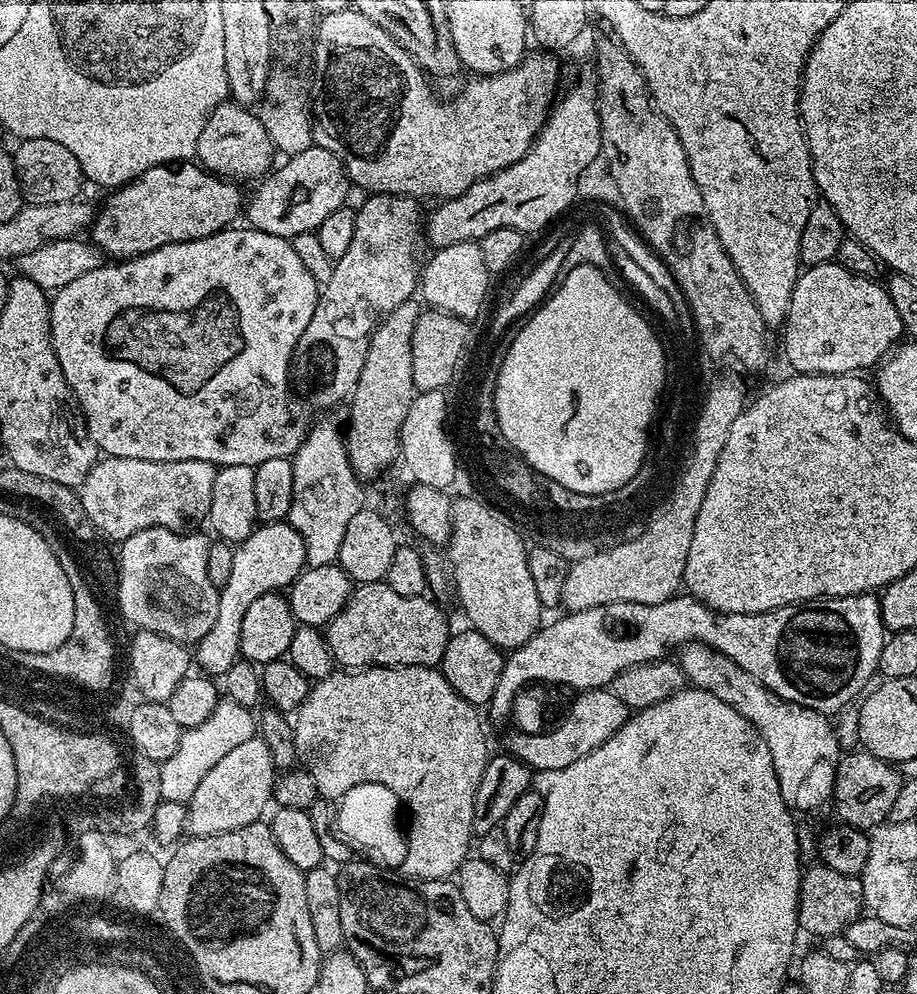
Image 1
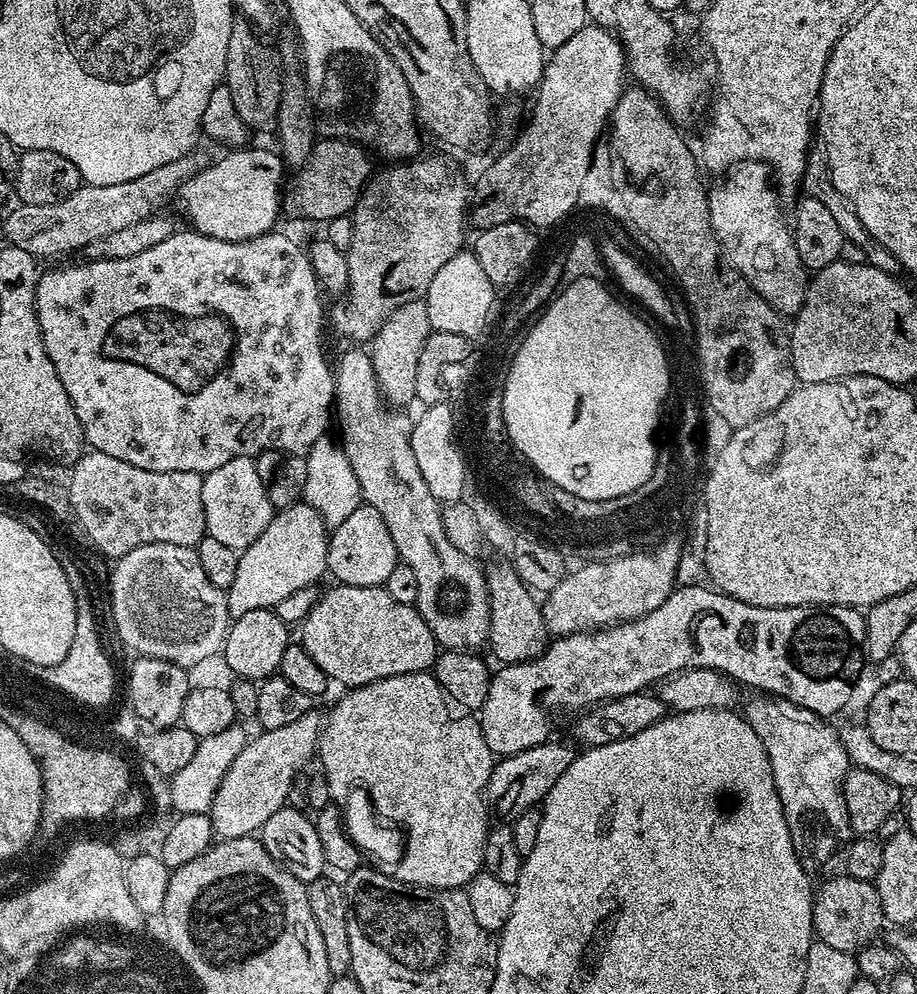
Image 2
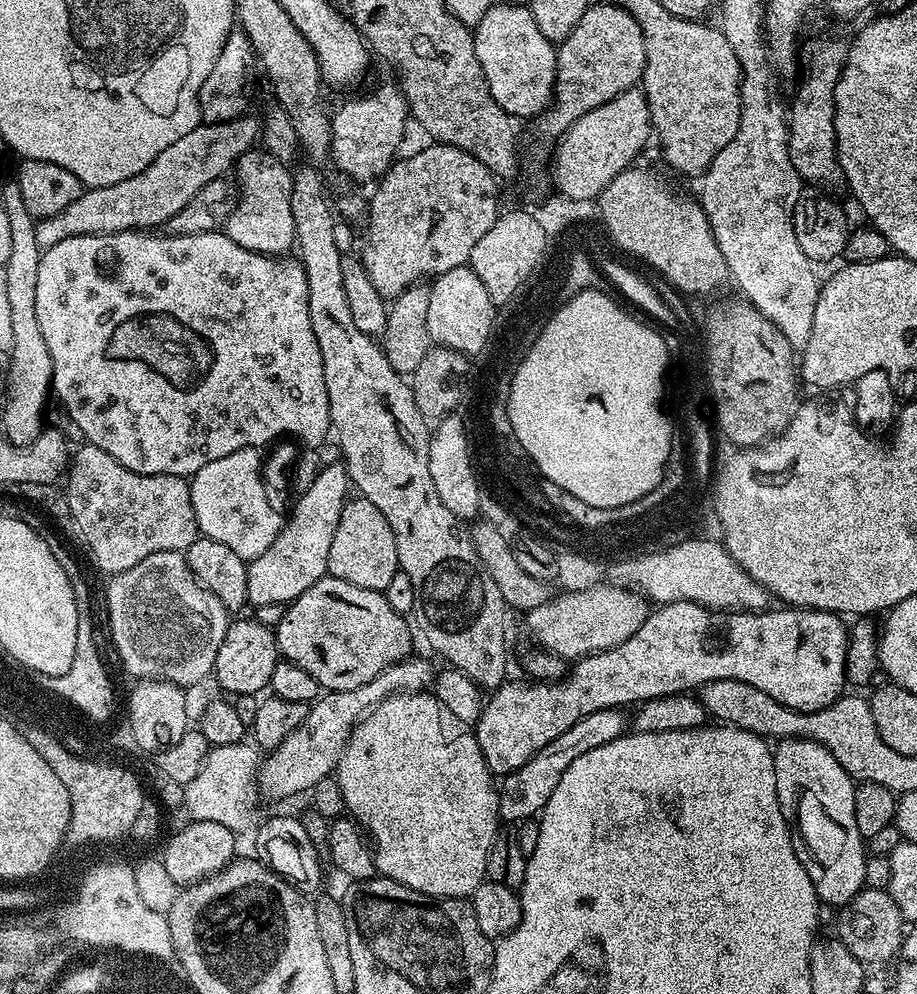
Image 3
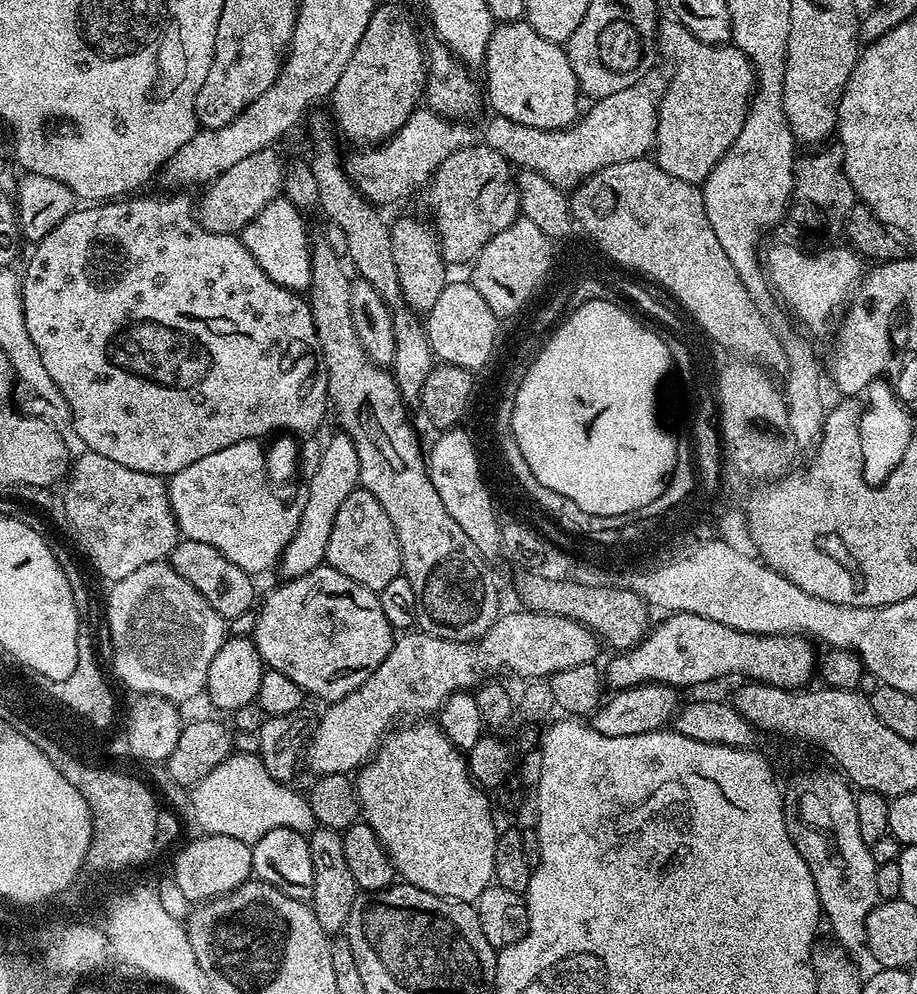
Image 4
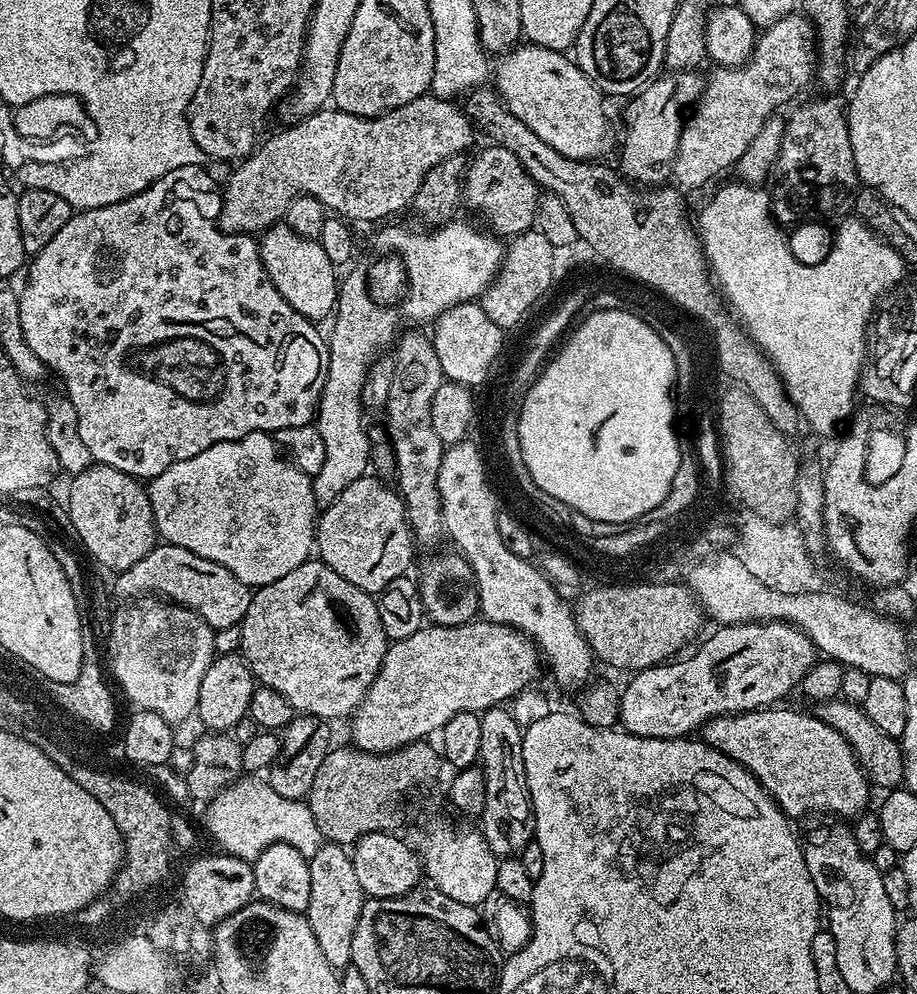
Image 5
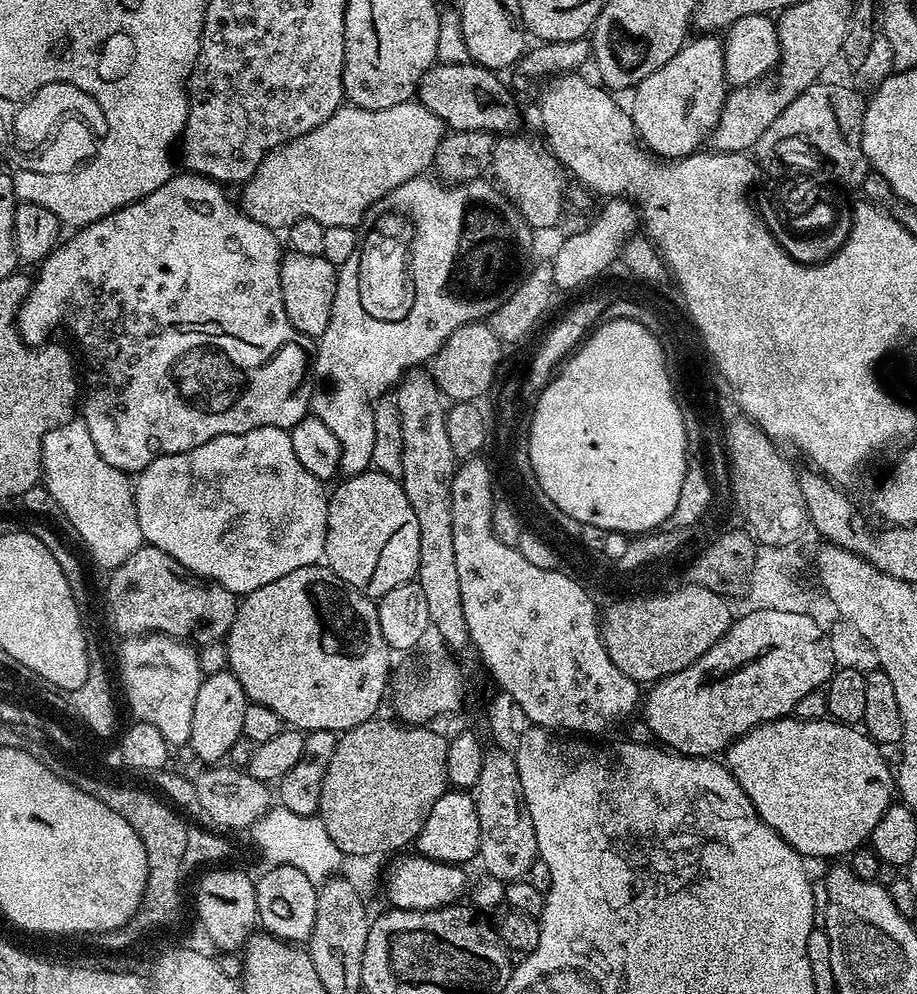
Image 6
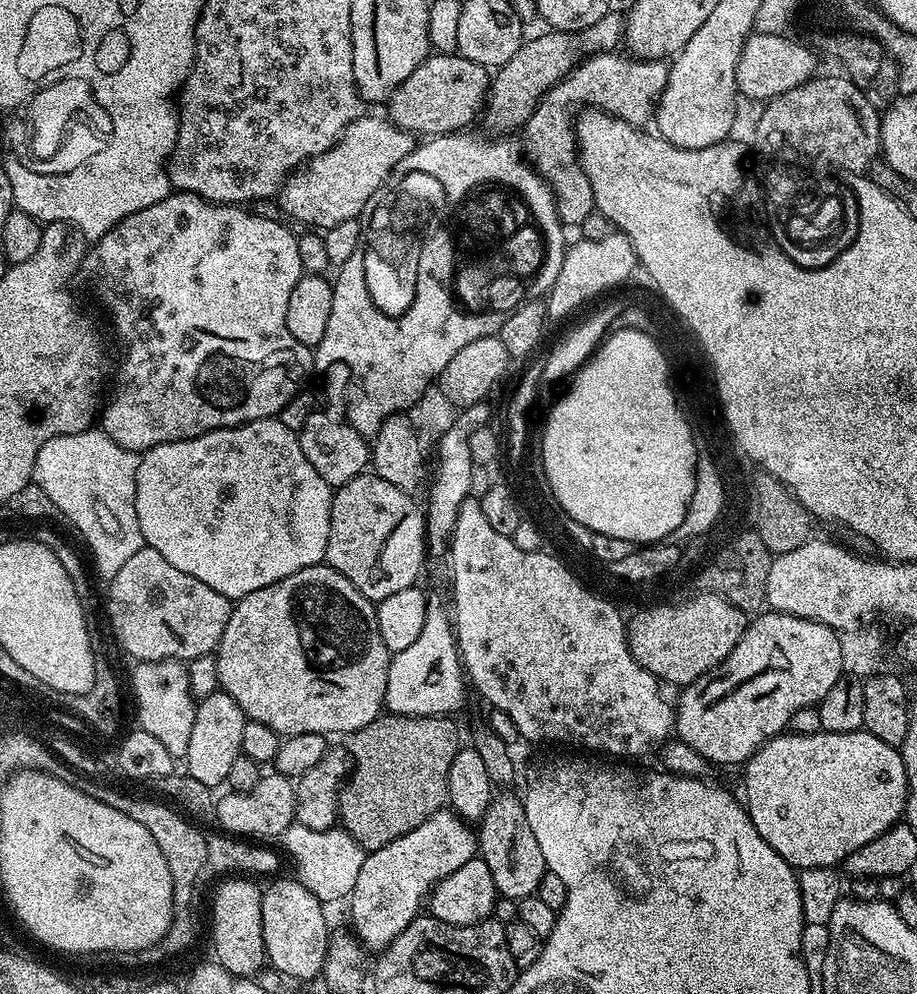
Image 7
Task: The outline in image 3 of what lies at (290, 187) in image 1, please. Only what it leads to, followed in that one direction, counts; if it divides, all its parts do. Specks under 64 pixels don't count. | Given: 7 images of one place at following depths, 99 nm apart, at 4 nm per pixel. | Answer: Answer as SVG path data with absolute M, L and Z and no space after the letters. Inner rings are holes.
M399 83L380 84L362 93L357 100L342 105L337 112L335 109L331 117L331 163L336 163L337 170L345 172L352 180L379 181L397 159L396 151L404 140L404 127L410 124L408 103Z

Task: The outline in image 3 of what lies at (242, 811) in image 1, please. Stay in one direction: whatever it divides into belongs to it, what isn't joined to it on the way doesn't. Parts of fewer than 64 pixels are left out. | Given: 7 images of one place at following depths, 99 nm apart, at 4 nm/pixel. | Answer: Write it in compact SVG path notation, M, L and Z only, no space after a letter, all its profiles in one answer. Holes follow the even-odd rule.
M409 658L390 665L378 678L370 678L366 686L354 690L325 691L309 707L304 722L296 727L280 745L263 757L256 774L261 797L284 800L287 796L307 793L318 782L329 779L335 773L336 763L350 738L352 729L386 697L398 692L423 692L433 683L434 667L428 660Z

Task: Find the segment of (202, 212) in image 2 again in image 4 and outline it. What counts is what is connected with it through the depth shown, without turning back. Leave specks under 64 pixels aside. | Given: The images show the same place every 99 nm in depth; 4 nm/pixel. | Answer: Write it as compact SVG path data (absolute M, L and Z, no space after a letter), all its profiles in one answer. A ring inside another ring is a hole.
M283 194L271 200L241 232L238 239L250 250L250 254L262 266L262 270L278 286L289 288L297 294L307 293L310 286L312 253L308 228L304 225L301 211L284 197Z

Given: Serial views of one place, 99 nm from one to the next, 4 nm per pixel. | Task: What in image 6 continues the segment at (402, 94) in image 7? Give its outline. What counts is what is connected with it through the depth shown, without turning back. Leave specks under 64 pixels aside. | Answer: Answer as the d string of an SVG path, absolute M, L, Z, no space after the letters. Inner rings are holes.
M437 62L420 80L419 103L424 104L451 131L478 130L493 134L512 134L520 124L520 108L512 92L500 81L501 73L471 62L446 64Z

